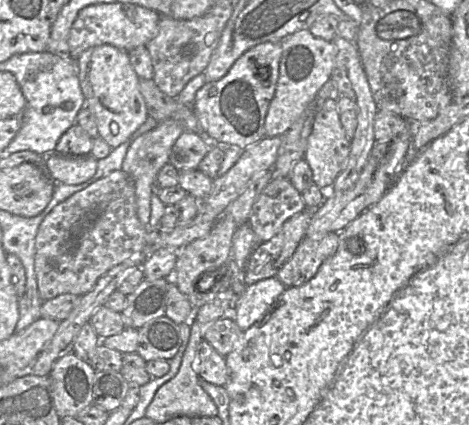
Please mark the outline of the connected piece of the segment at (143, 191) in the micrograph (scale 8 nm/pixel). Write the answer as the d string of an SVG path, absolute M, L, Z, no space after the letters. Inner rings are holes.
M175 120L160 122L156 127L136 138L129 146L123 160L121 170L127 173L135 185L137 216L143 226L147 226L150 218L150 199L152 185L160 169L168 164L171 149L184 132L181 124Z

